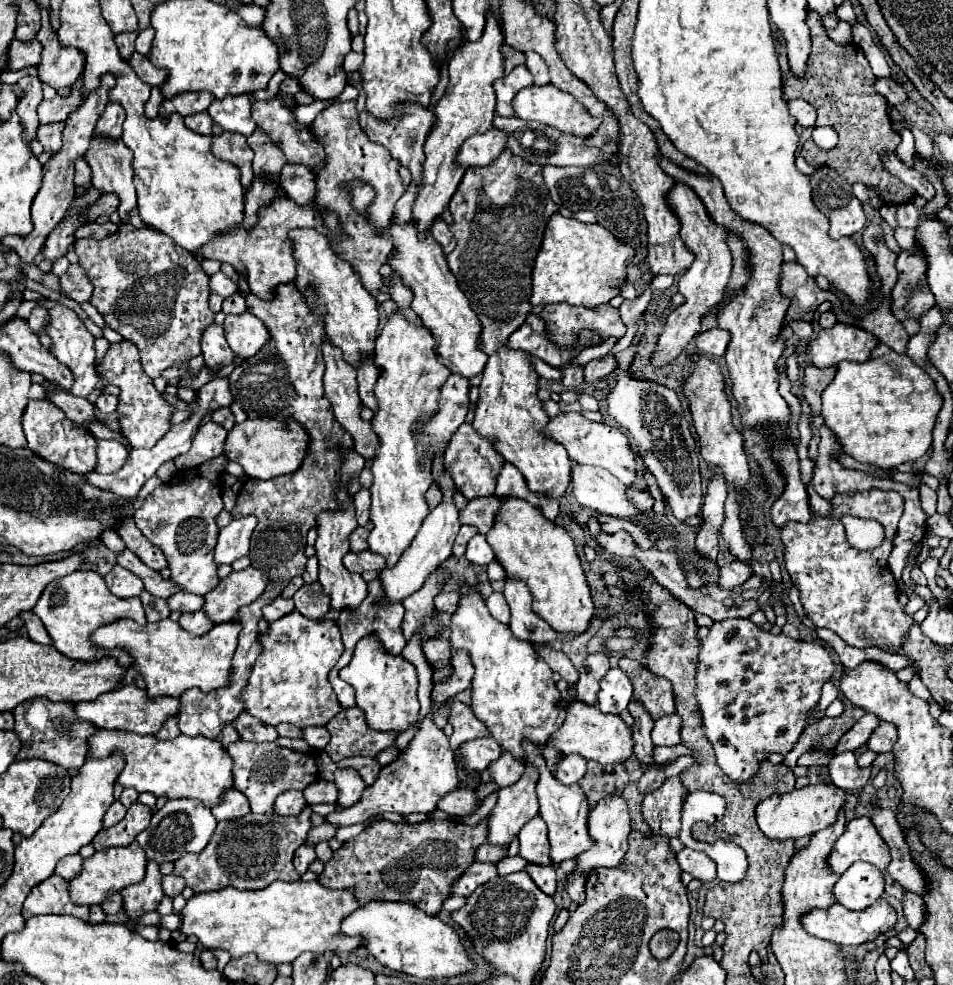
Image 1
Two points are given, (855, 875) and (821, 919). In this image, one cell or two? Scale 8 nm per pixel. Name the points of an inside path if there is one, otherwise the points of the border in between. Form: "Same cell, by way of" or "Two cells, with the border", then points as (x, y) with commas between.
Two cells, with the border (837, 903), (844, 905), (850, 910), (860, 911), (868, 908), (868, 906), (872, 906), (874, 902), (877, 902), (882, 897)

